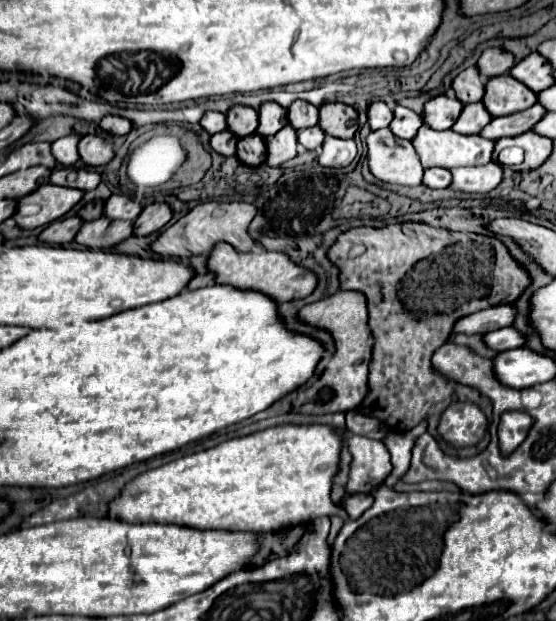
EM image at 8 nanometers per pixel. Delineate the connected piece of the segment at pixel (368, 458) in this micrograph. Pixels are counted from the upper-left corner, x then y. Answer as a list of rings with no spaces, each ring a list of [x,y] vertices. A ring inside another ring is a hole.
[[[349,436],[349,452],[353,456],[347,494],[375,490],[387,476],[387,446],[365,436]]]

